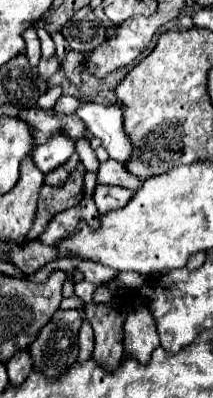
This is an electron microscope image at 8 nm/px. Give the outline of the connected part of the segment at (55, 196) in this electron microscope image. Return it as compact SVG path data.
M78 163L78 167L72 171L72 175L68 177L68 181L62 187L48 187L48 185L42 187L36 219L28 233L28 239L36 239L44 231L44 227L52 219L52 215L80 203L80 199L84 197L84 193L82 193L84 175L86 175L86 169L82 163Z

